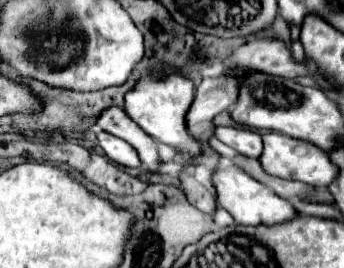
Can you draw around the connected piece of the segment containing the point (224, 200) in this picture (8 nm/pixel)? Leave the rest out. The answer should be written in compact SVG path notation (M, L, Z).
M230 166L230 168L216 168L212 174L214 180L214 190L216 190L216 200L222 208L226 208L238 224L280 224L290 220L292 216L296 216L296 210L292 208L292 204L284 198L280 198L278 194L274 194L270 188L266 188L264 184L260 184L258 180L254 180L252 176L248 176L244 170Z

